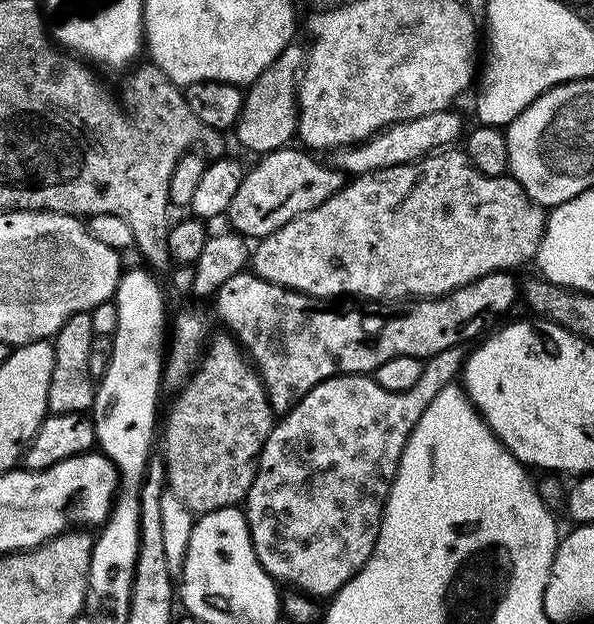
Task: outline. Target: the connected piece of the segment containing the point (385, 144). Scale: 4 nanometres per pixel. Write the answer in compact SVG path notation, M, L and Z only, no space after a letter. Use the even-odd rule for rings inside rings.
M453 108L441 109L432 115L424 115L407 121L397 121L395 125L388 125L373 137L366 141L360 141L357 145L348 145L345 149L337 150L333 154L332 161L343 174L357 175L360 173L374 173L377 169L384 167L396 167L407 165L413 161L419 161L435 151L445 150L455 144L454 140L461 138L464 133L462 129L462 117L454 113Z

